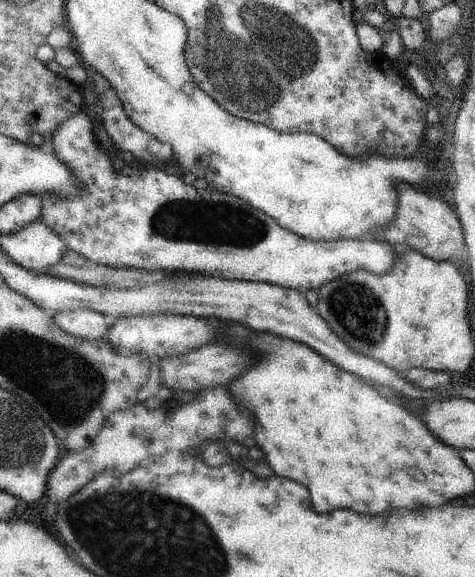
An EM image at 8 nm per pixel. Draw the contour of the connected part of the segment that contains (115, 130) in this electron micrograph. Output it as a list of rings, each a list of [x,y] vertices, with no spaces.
[[[107,89],[101,95],[101,117],[103,117],[103,127],[111,139],[114,146],[120,151],[129,151],[135,159],[145,161],[150,165],[167,165],[173,161],[172,148],[158,140],[155,141],[151,135],[145,133],[143,129],[137,129],[125,115],[121,101],[115,93],[115,89]]]

